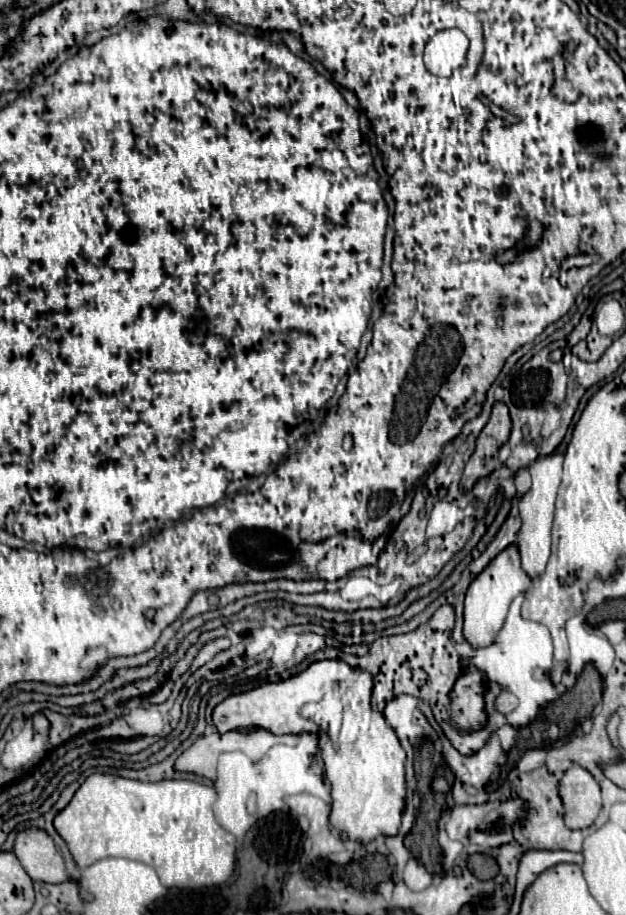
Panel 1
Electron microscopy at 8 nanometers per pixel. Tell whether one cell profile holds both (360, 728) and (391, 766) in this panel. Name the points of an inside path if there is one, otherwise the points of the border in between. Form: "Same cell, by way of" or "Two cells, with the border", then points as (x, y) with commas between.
Same cell, by way of (369, 748)

